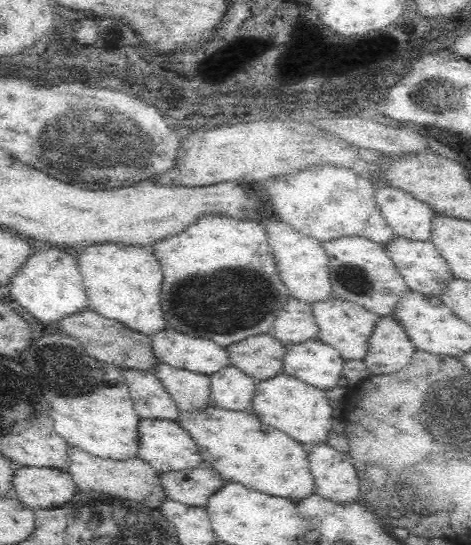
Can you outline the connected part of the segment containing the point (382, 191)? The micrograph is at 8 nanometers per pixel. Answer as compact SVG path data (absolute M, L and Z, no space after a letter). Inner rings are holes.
M389 185L377 186L375 203L396 236L413 241L429 240L431 221L436 215L429 205Z

